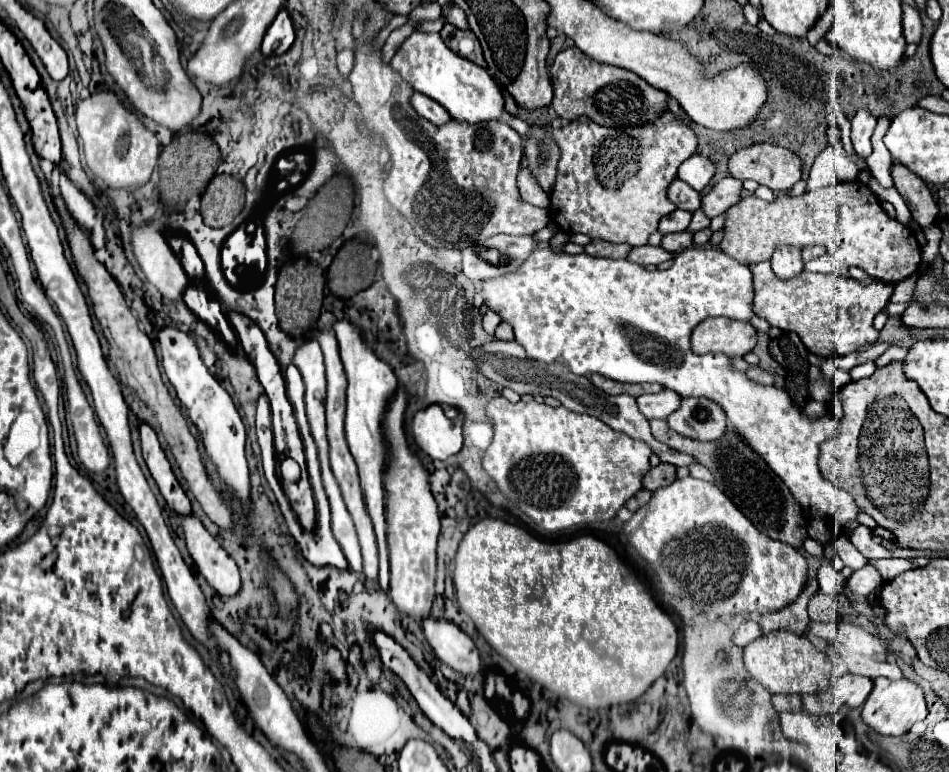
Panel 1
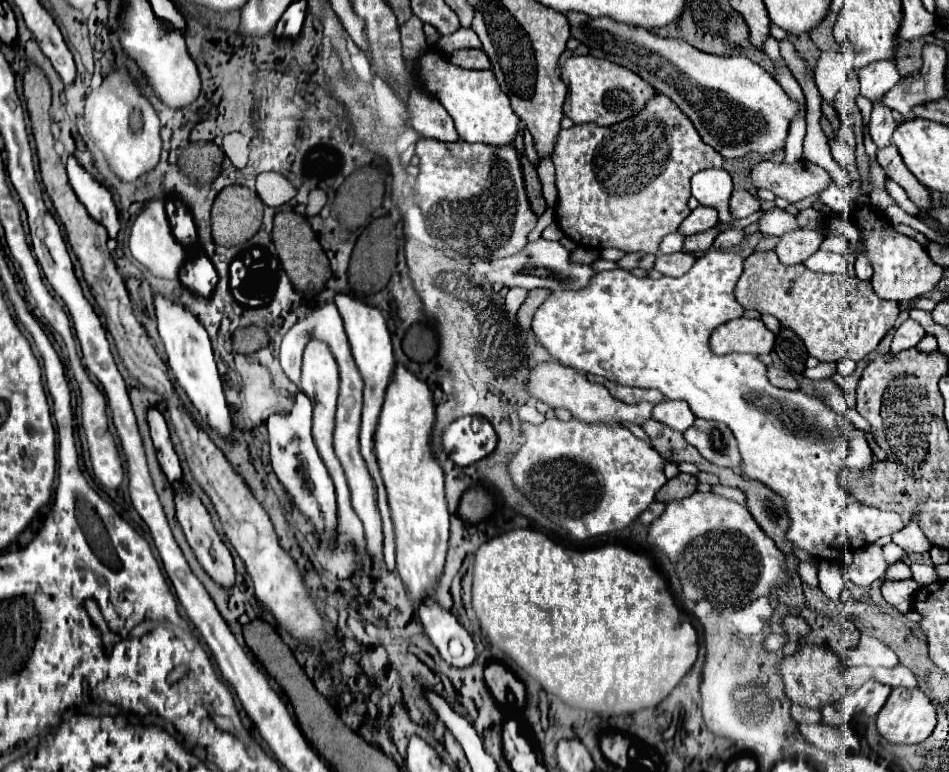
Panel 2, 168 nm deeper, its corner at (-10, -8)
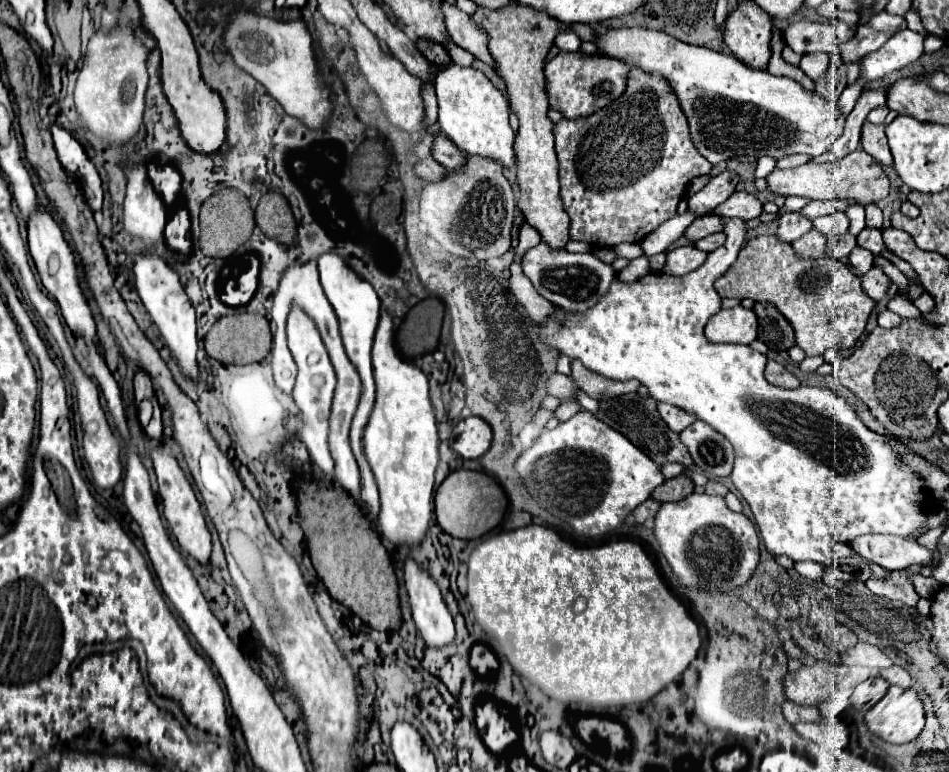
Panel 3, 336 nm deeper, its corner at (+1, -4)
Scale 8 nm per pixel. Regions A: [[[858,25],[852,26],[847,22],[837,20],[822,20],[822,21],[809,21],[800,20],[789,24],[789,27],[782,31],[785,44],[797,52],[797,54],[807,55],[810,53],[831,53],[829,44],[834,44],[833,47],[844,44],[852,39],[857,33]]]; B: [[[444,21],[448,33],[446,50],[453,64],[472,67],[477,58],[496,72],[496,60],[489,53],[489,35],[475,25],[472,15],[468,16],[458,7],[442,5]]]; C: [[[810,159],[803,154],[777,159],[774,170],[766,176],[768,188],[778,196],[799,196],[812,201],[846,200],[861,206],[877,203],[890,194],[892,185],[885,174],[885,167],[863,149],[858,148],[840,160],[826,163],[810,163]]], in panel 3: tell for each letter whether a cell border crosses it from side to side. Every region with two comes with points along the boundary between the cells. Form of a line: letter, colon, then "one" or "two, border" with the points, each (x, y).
A: one
B: two, border (449, 39), (464, 48), (474, 58)
C: two, border (808, 162), (785, 169), (775, 168)

